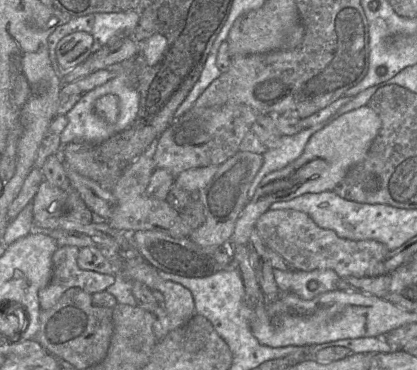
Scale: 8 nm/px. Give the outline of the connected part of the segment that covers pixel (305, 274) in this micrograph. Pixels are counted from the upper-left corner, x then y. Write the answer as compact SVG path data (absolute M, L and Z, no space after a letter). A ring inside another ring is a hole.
M274 269L273 272L280 293L295 293L304 300L338 289L339 276L331 269L293 272Z

